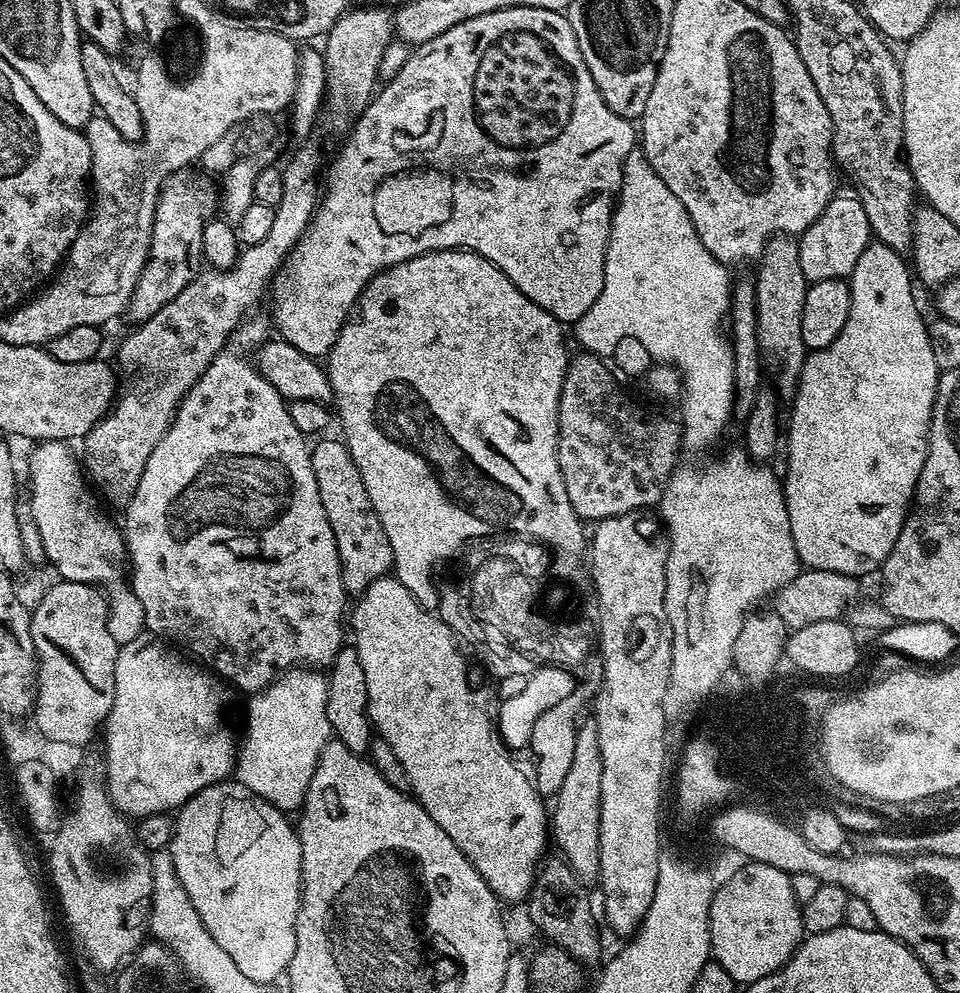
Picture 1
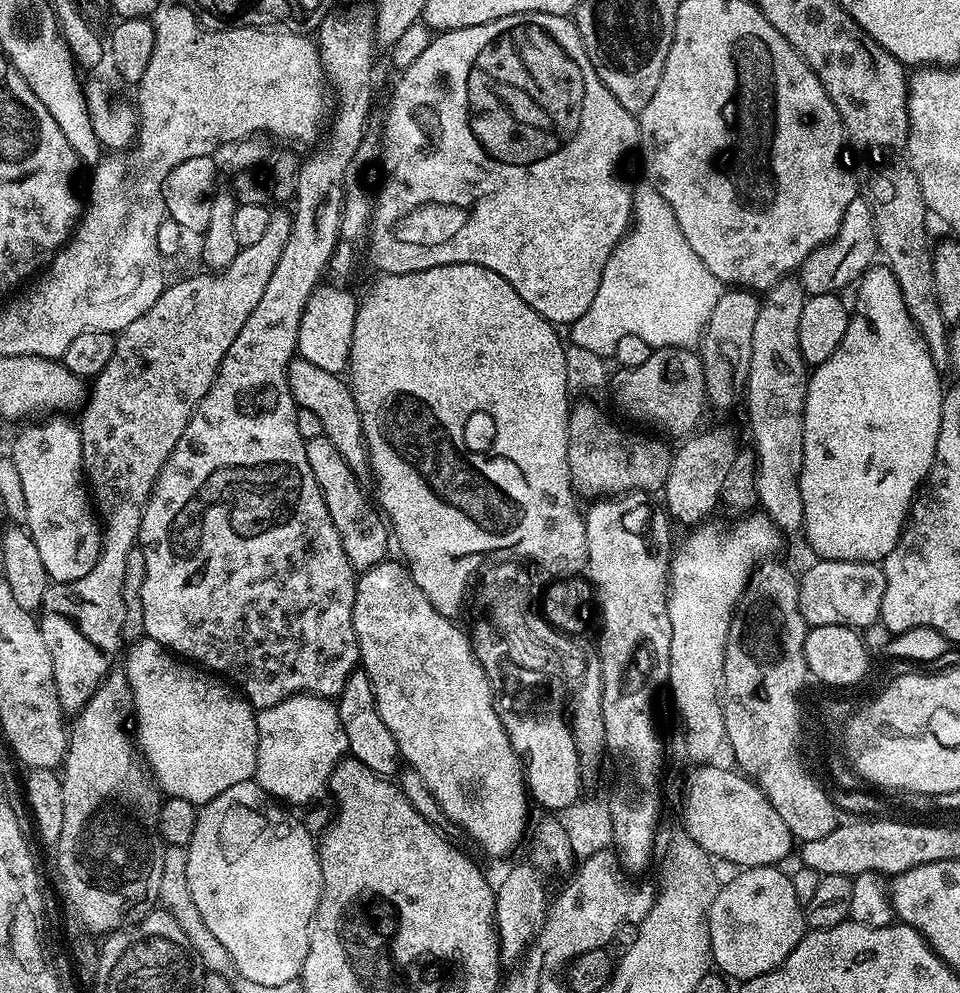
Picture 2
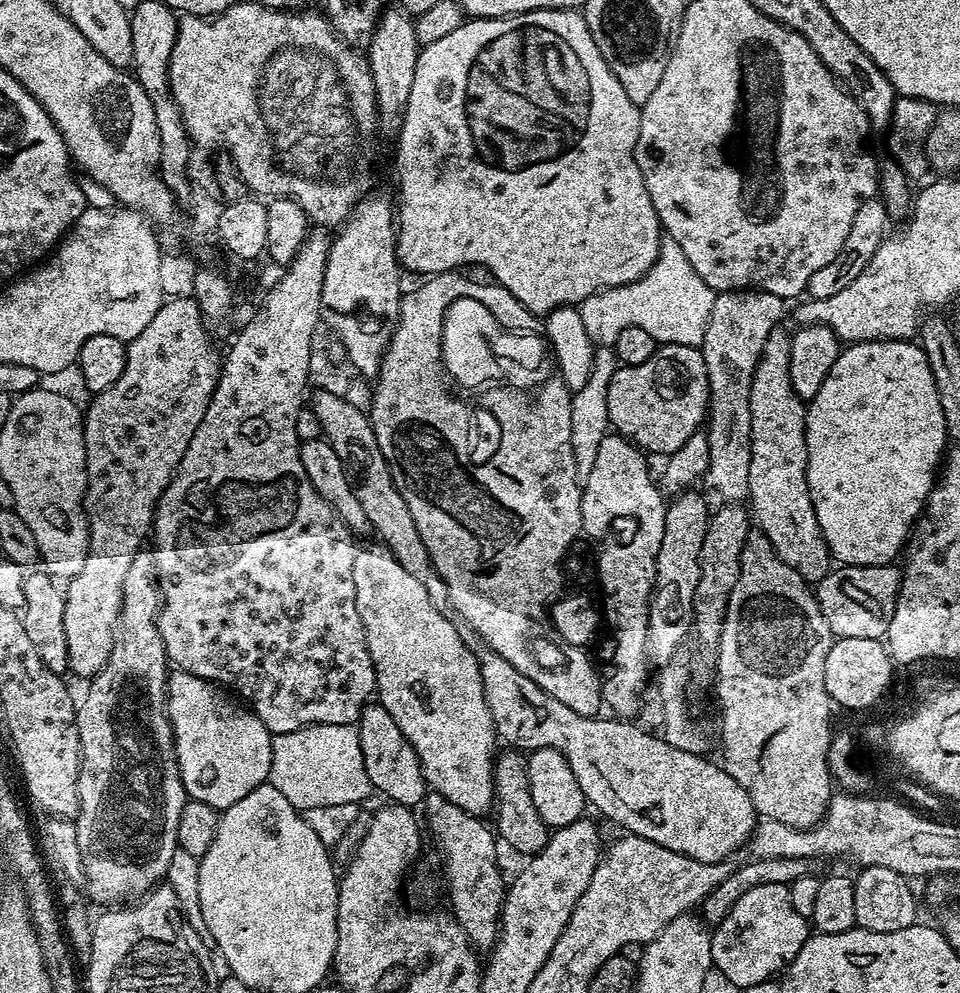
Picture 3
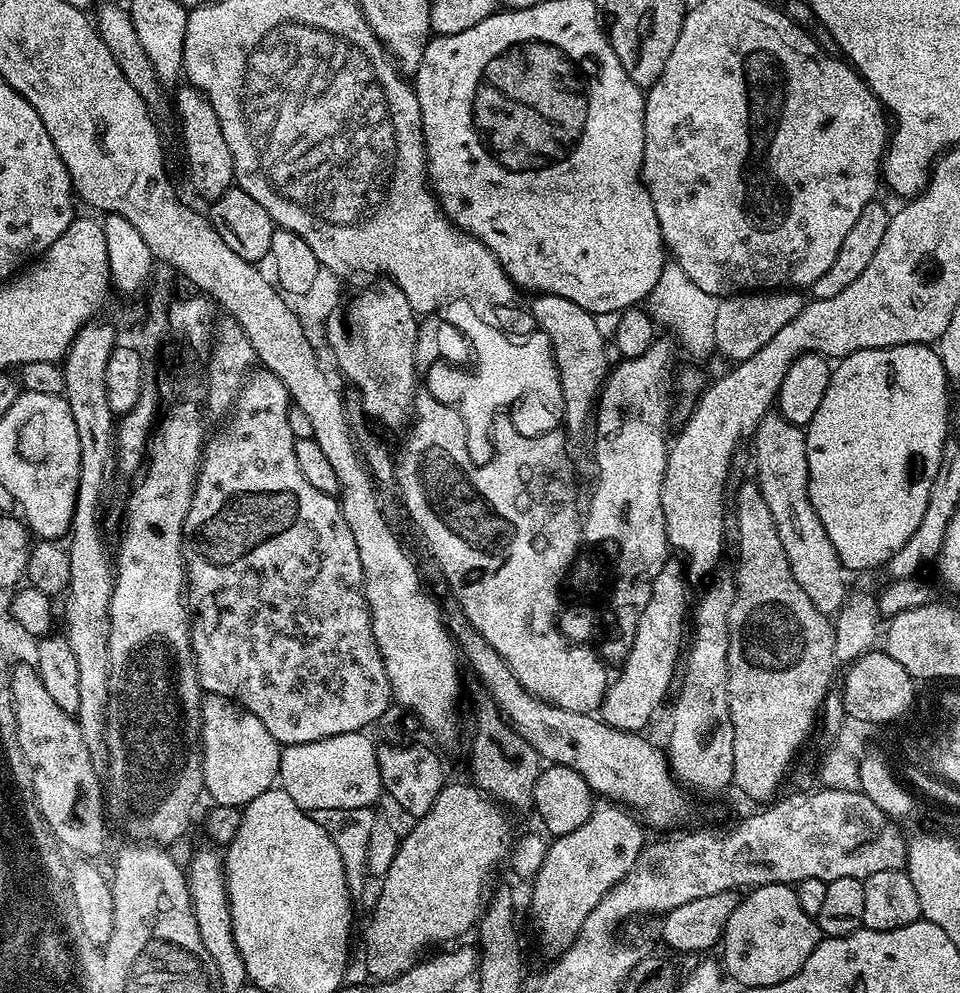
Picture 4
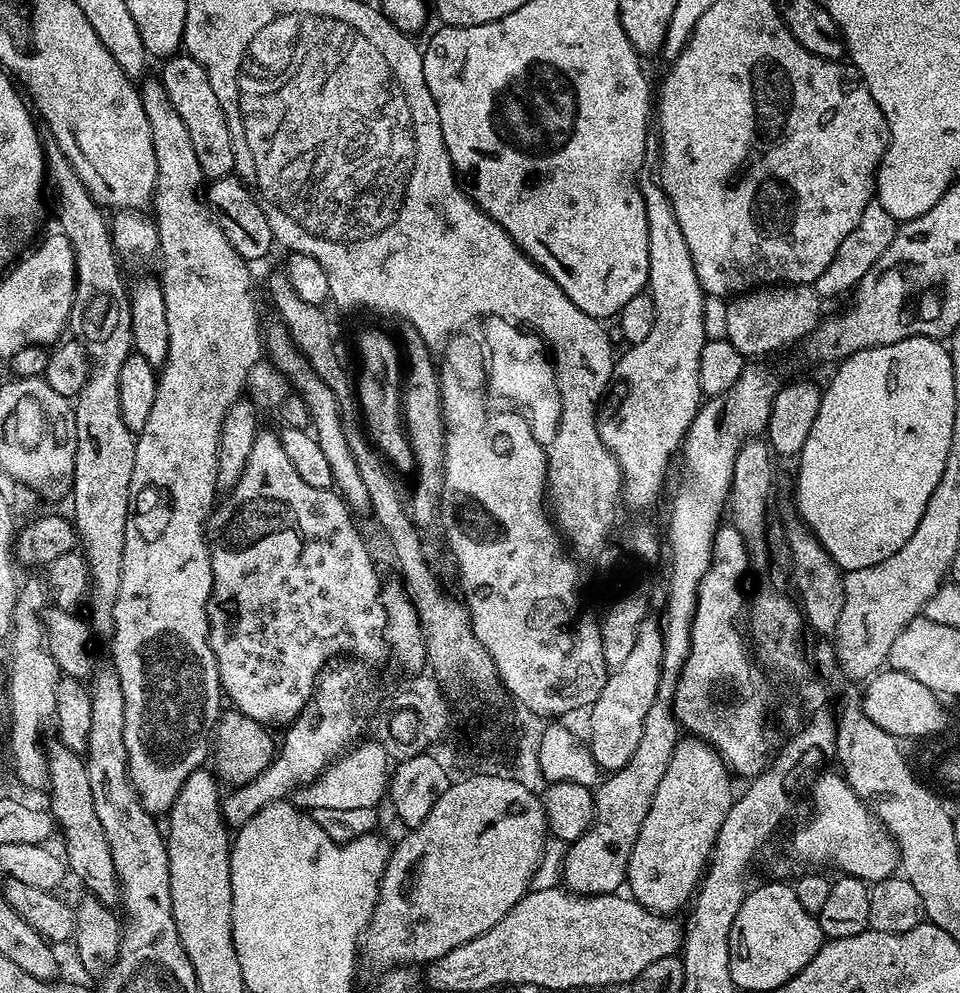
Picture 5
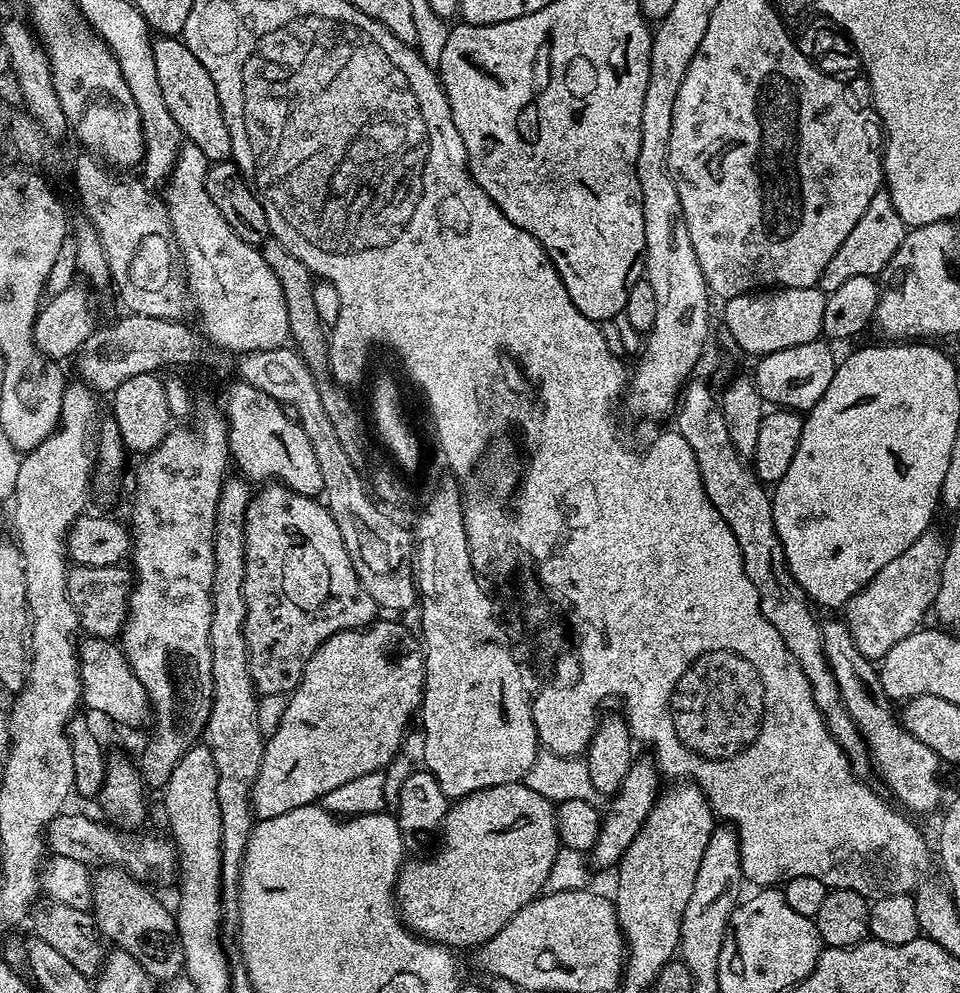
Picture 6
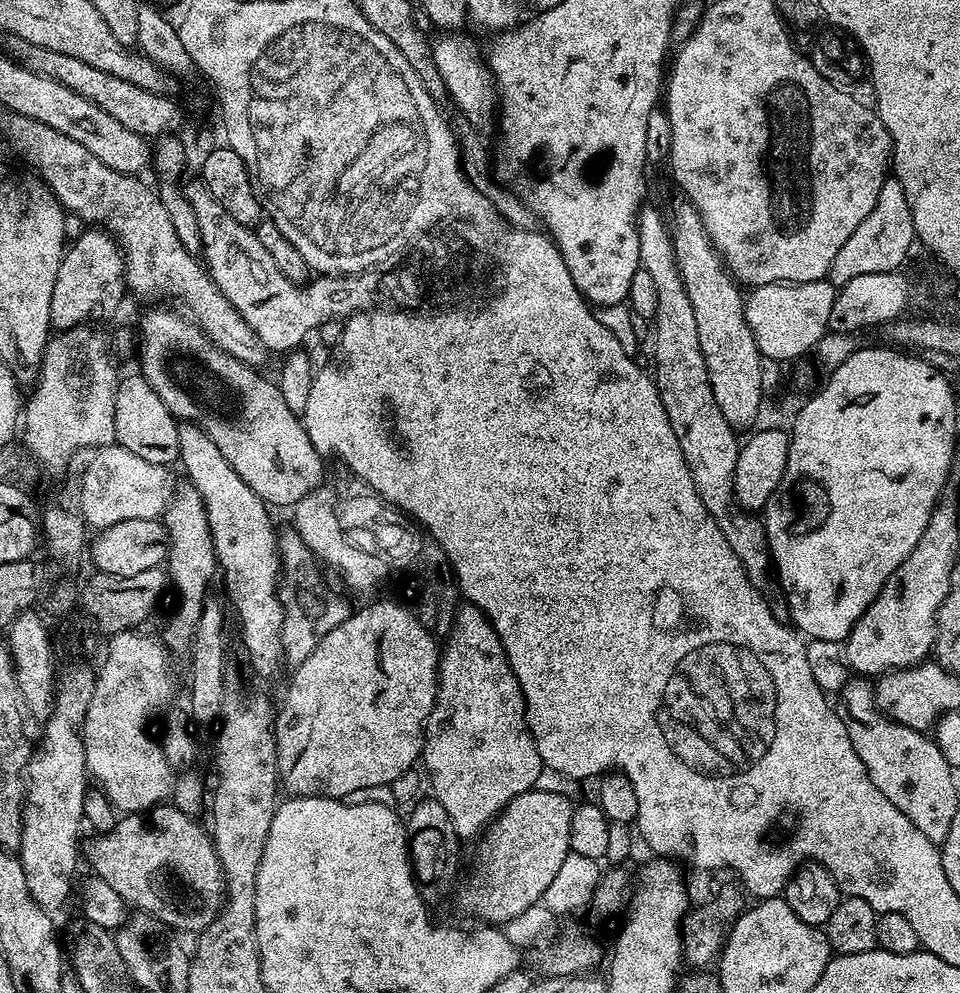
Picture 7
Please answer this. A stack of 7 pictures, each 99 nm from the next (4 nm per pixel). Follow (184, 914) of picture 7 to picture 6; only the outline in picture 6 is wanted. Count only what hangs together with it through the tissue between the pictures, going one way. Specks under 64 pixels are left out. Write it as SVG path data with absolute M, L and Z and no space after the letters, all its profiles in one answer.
M65 810L48 823L46 831L46 848L52 856L70 858L75 862L87 865L95 870L105 866L122 868L129 872L133 879L143 882L148 886L154 884L168 884L177 879L177 853L171 839L163 840L160 836L140 836L135 840L135 835L125 835L117 830L111 823L99 824L88 816L79 816L76 812Z

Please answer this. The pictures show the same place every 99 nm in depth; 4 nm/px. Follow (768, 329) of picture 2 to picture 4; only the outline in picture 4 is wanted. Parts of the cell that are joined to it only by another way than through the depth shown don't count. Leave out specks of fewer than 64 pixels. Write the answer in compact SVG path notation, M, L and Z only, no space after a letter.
M768 411L762 422L756 427L756 485L766 498L766 507L778 526L778 538L782 541L782 550L786 550L786 562L790 562L790 574L794 574L798 586L810 597L810 602L822 610L826 617L835 617L844 601L848 599L853 587L853 573L838 558L826 526L818 518L808 493L808 455L804 441L805 429L798 424L786 422L775 411Z

